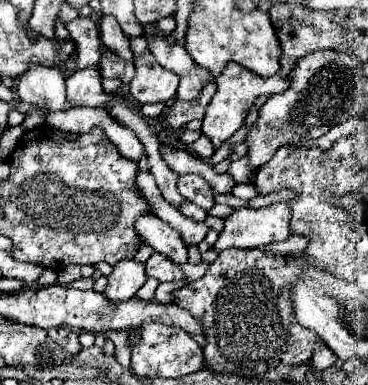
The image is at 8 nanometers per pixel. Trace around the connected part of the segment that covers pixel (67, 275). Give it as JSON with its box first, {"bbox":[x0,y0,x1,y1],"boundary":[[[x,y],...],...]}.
{"bbox":[58,265,94,285],"boundary":[[[70,265],[68,269],[62,269],[58,273],[58,285],[68,285],[70,281],[90,277],[92,273],[94,273],[94,267],[88,267],[88,265]]]}

